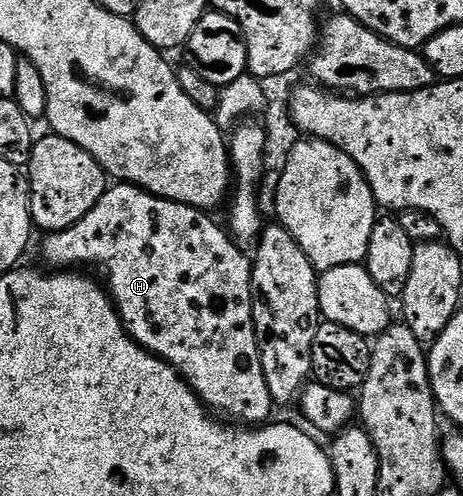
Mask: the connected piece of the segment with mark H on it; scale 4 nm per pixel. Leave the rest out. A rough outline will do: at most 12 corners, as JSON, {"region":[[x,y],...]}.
{"region":[[119,182],[43,238],[99,263],[126,332],[207,408],[276,405],[252,259],[187,203]]}

